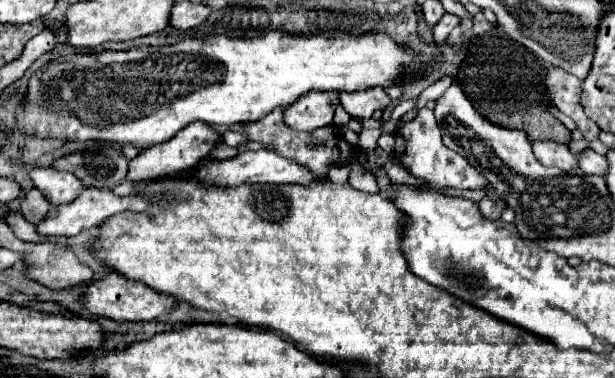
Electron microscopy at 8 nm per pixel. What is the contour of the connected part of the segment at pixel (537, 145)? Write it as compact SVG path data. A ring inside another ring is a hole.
M534 141L534 155L542 165L552 165L560 169L574 169L578 165L578 153L572 153L566 145L554 141Z

